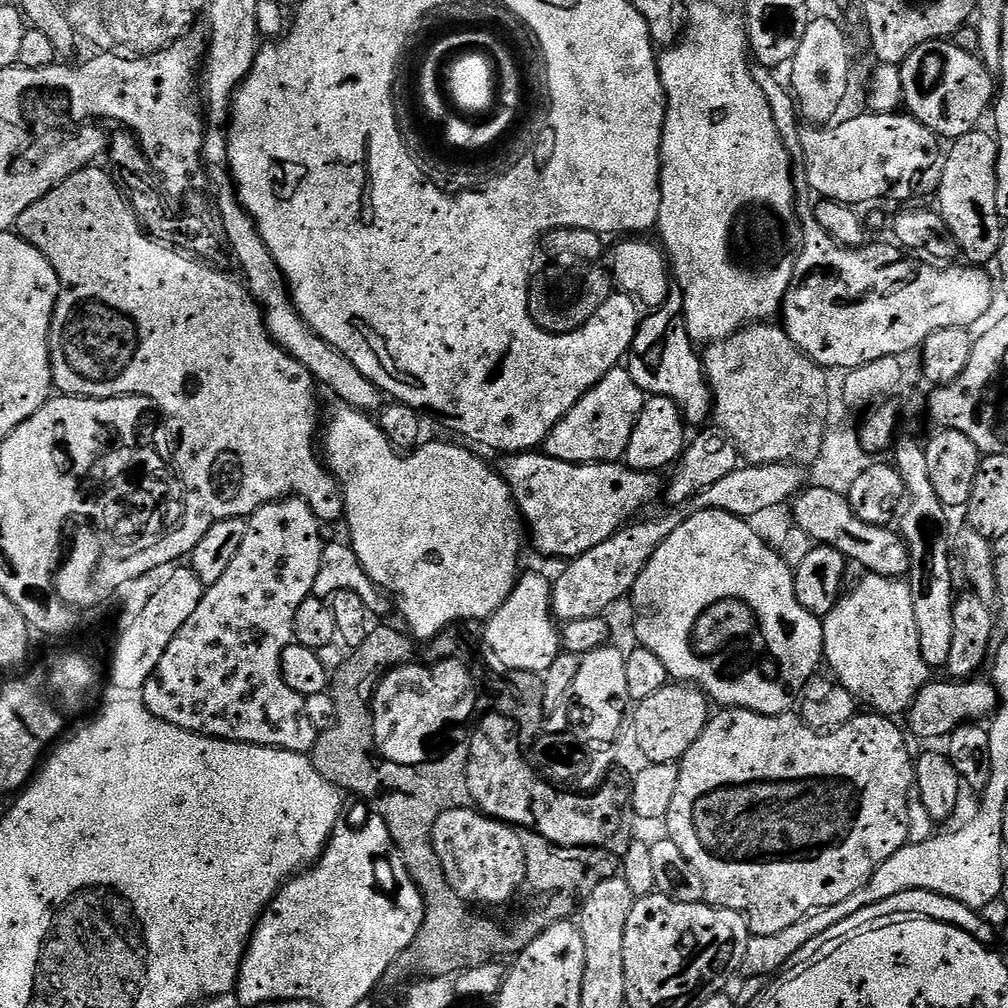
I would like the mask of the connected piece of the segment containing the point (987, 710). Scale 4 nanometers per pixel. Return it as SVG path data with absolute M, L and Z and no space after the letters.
M947 679L929 682L914 698L911 708L906 713L906 728L920 740L940 740L952 735L960 724L980 722L991 717L997 710L997 694L993 683L987 679L973 679L971 682L949 682Z

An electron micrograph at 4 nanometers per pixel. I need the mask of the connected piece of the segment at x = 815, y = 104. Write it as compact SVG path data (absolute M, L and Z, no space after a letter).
M812 18L790 63L790 91L796 97L799 115L805 121L824 126L837 119L836 111L848 96L848 67L851 64L852 56L848 53L848 40L843 30L832 20Z

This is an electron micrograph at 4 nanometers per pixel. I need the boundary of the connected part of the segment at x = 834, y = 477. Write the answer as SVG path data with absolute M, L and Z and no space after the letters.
M828 368L826 372L827 424L829 428L824 434L822 450L810 468L810 478L818 488L833 490L835 493L847 495L850 487L854 486L855 479L869 469L874 458L865 451L860 442L859 433L851 426L848 415L851 408L846 402L845 371L841 368Z

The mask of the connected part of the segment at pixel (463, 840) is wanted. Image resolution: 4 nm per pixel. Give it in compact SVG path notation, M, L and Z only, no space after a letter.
M448 810L448 816L438 818L434 822L432 838L432 845L438 854L438 862L442 862L446 882L450 882L450 886L454 886L456 893L463 900L467 900L469 905L504 904L519 888L525 887L526 854L522 850L520 836L513 834L507 823L475 812Z

